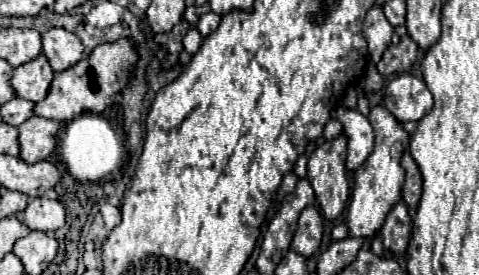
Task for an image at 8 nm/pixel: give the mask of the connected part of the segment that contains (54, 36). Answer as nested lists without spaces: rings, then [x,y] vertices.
[[[54,27],[42,35],[42,53],[54,71],[64,71],[82,59],[84,45],[74,33]]]

